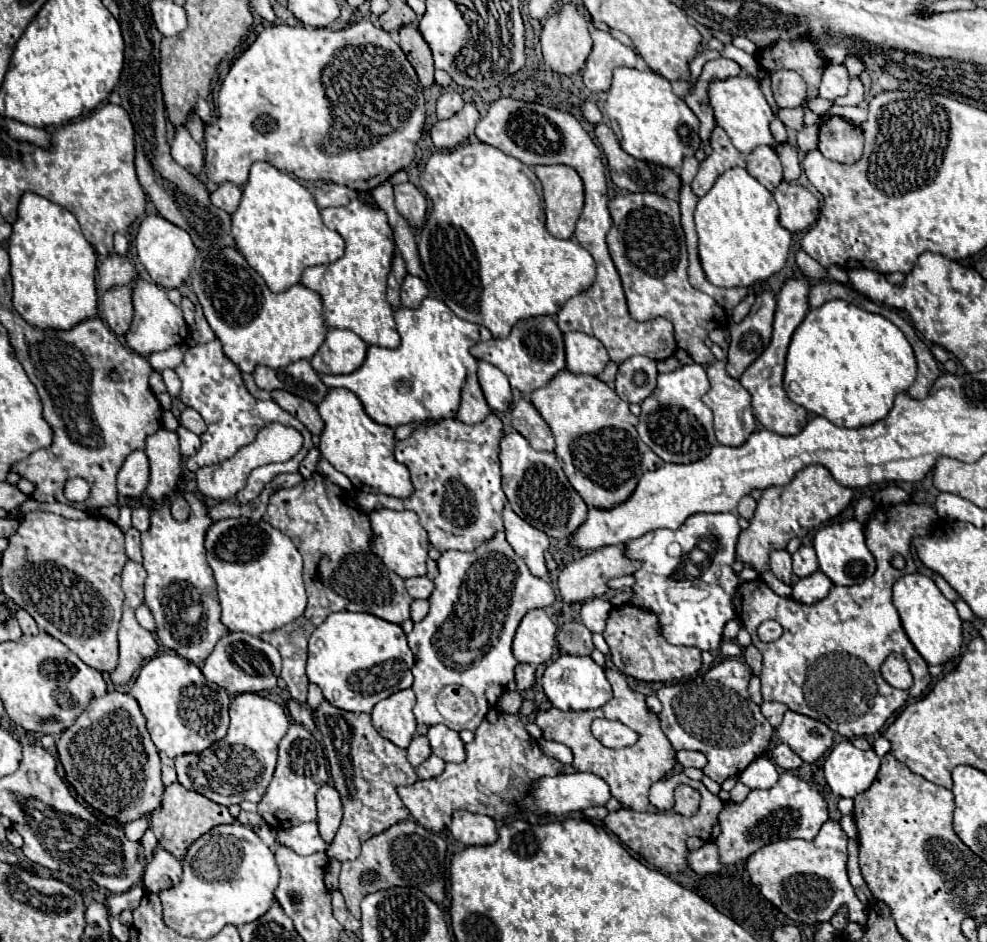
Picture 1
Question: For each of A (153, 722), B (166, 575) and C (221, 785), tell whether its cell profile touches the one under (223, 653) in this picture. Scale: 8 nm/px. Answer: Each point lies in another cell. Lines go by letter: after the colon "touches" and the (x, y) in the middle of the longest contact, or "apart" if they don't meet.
A: touches (215, 683)
B: touches (214, 647)
C: touches (248, 692)

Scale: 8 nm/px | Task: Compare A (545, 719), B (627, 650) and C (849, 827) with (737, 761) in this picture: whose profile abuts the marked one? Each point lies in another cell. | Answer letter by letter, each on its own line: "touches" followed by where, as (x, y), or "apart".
A: touches (665, 734)
B: touches (677, 680)
C: apart

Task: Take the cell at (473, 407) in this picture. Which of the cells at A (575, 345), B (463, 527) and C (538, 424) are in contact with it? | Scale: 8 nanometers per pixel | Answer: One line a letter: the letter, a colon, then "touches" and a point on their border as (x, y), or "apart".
A: apart
B: touches (472, 423)
C: apart

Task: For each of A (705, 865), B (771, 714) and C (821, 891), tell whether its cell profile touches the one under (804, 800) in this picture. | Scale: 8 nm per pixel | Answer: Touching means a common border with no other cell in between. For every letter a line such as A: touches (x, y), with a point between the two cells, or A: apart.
A: touches (718, 853)
B: apart
C: touches (786, 838)

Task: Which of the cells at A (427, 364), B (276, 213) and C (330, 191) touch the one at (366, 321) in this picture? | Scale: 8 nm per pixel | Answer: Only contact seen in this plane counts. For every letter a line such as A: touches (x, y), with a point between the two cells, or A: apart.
A: touches (398, 334)
B: touches (337, 258)
C: touches (340, 206)

